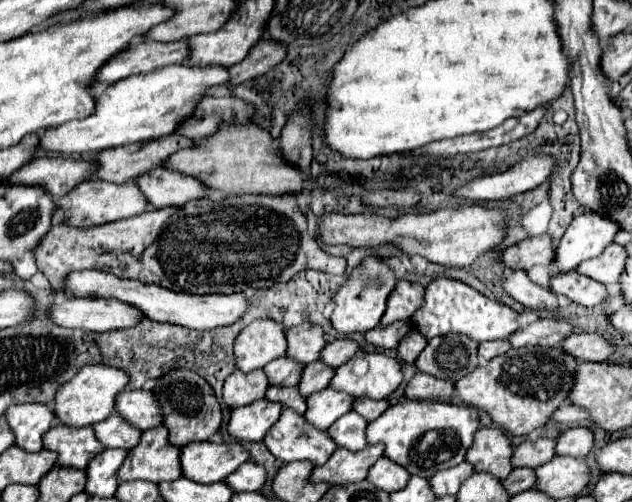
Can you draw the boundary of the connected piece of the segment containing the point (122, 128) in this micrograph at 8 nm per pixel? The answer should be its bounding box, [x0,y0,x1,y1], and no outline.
[38,64,228,154]

